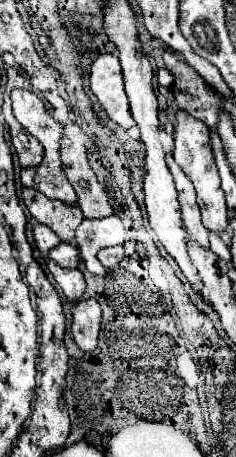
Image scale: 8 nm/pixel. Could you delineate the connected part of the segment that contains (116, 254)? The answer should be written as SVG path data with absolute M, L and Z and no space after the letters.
M123 246L103 248L103 250L99 250L97 258L99 258L99 262L101 262L105 268L111 268L111 266L115 266L115 264L121 262L121 258L123 258Z

